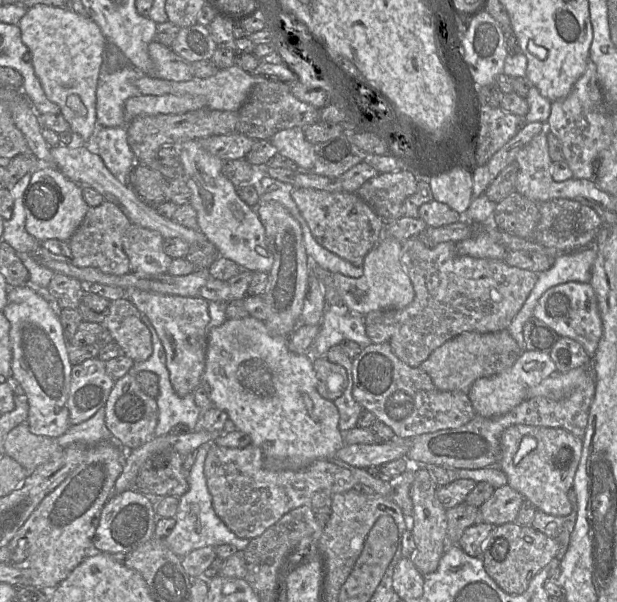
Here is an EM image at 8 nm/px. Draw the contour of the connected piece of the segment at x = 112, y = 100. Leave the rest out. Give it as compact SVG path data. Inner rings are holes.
M105 57L100 69L96 89L98 128L121 126L126 126L127 128L124 104L128 98L141 95L140 90L135 85L135 81L144 75L130 64L118 70L109 69Z

